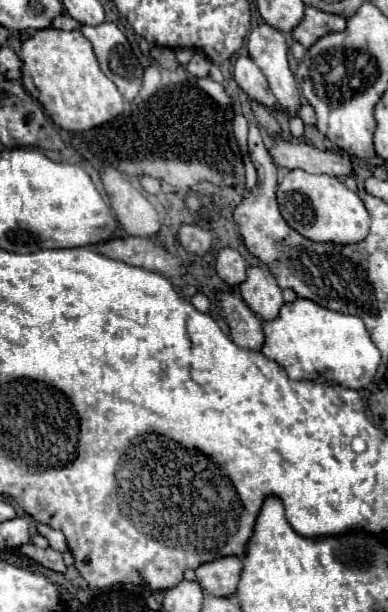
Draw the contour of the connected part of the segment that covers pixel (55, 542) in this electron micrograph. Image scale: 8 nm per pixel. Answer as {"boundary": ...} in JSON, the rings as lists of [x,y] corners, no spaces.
{"boundary":[[[41,522],[37,524],[37,532],[49,540],[49,546],[53,550],[59,550],[59,552],[65,552],[67,550],[67,542],[65,542],[63,532],[59,532],[59,530],[55,530],[55,528],[47,526],[47,524],[41,524]]]}

